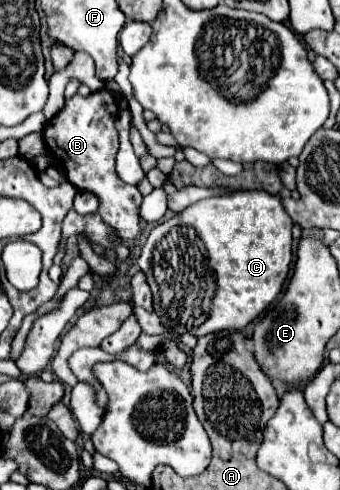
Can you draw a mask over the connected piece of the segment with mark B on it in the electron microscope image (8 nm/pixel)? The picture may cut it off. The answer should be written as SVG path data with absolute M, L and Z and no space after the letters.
M105 88L88 96L73 96L47 121L43 139L55 163L65 171L67 181L79 191L89 191L99 199L97 213L103 221L113 225L117 233L121 233L121 239L133 239L139 233L141 193L135 185L123 183L115 173L115 153L119 149L119 133L115 127L115 119L119 117L117 105L115 95Z

